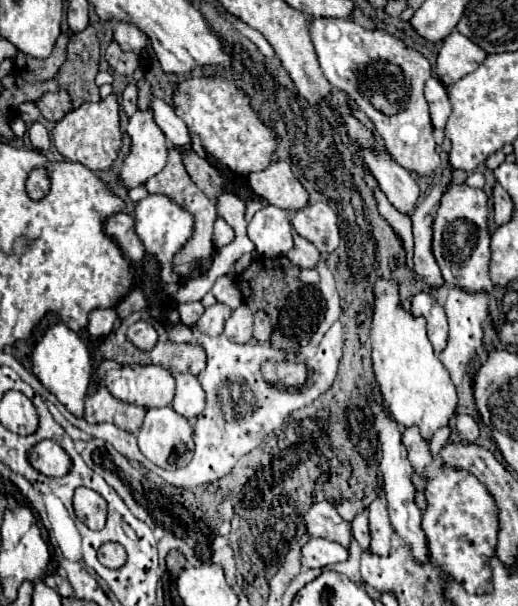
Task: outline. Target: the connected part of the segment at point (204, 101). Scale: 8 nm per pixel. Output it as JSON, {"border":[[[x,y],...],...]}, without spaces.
{"border":[[[199,76],[177,84],[171,96],[171,106],[187,128],[199,136],[205,152],[231,168],[237,174],[251,174],[265,170],[279,144],[277,134],[259,118],[251,106],[249,96],[223,76]]]}

